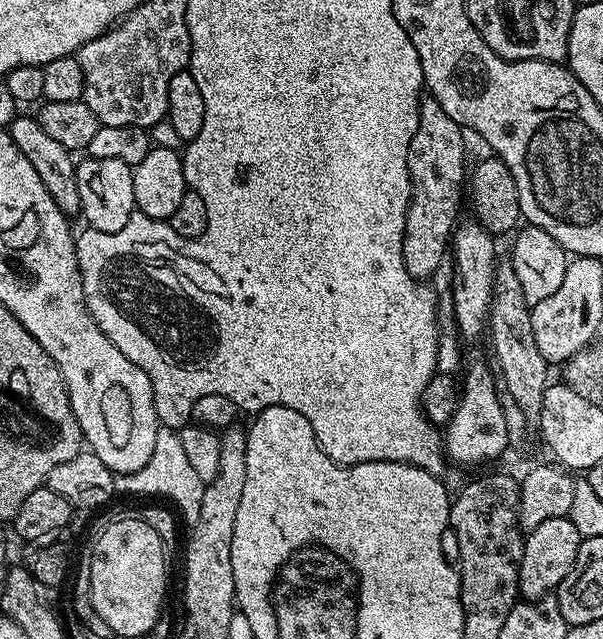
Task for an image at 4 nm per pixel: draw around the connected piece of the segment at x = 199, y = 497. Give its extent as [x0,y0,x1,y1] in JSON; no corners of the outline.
[115,428,205,524]

